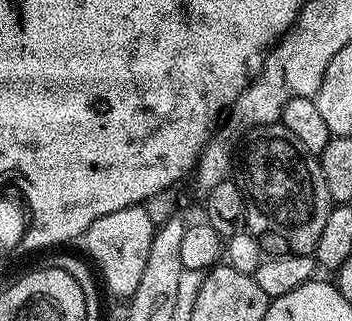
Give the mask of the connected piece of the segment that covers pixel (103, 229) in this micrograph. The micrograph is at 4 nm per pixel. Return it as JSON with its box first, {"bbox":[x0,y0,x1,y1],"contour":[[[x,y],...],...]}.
{"bbox":[83,204,156,299],"contour":[[[141,204],[113,211],[113,215],[101,215],[101,219],[83,232],[83,249],[99,264],[98,276],[105,289],[107,284],[113,296],[129,299],[137,291],[137,283],[141,283],[141,275],[145,271],[145,262],[149,260],[149,247],[153,243],[156,228]]]}

